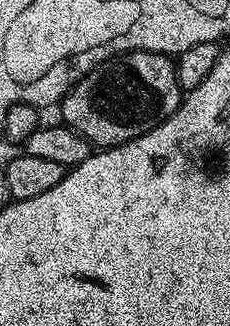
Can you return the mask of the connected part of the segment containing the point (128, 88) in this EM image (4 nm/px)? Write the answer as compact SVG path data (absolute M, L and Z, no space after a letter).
M129 49L111 59L105 59L80 78L80 82L64 96L63 122L73 131L79 131L97 148L117 147L139 135L145 135L162 121L166 121L180 107L182 88L176 75L176 63L169 56L159 55L154 49Z

